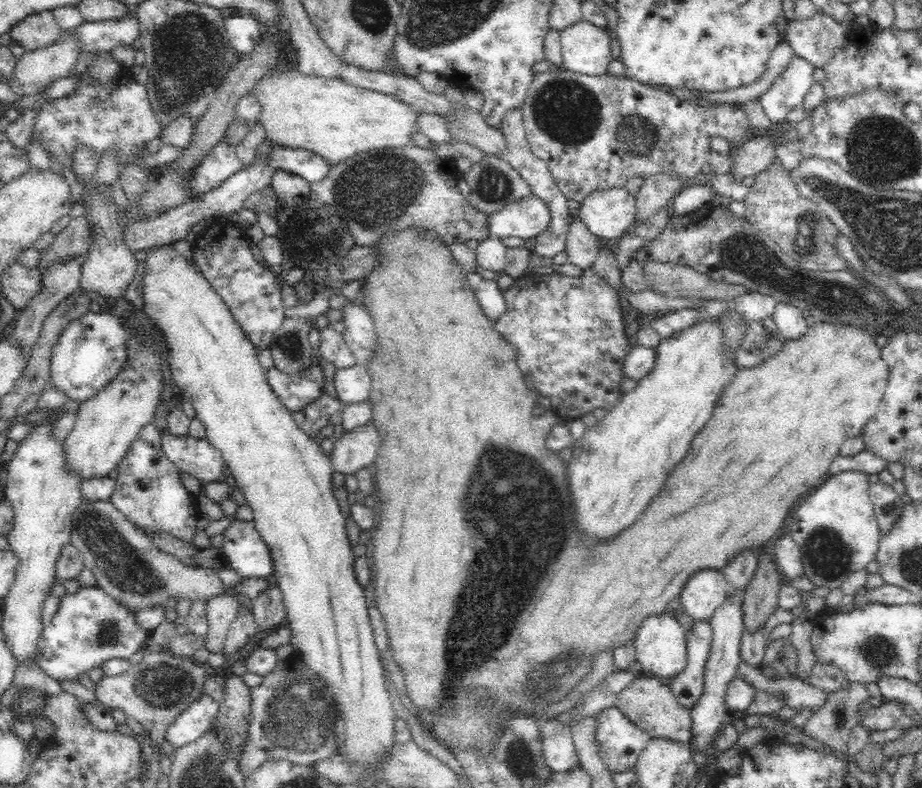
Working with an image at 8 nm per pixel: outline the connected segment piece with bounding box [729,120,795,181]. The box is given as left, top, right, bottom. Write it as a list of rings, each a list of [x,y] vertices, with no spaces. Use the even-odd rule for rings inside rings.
[[[788,122],[774,124],[771,132],[767,134],[754,134],[744,144],[731,151],[731,169],[729,175],[736,181],[741,181],[746,176],[755,176],[772,163],[775,146],[783,143],[787,133],[795,124]]]

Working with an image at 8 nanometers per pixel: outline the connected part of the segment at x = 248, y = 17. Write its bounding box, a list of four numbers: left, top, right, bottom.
[225,11,261,55]

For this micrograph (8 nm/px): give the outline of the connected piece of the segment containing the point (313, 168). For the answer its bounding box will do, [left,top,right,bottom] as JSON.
[269,147,332,185]

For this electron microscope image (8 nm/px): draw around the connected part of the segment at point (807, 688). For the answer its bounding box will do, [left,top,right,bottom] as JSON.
[738,662,826,710]

